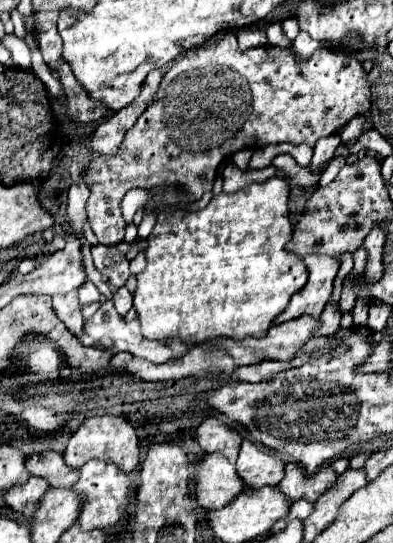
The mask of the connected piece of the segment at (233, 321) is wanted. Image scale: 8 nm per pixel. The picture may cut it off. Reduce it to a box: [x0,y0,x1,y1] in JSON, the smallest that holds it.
[136,176,308,344]

